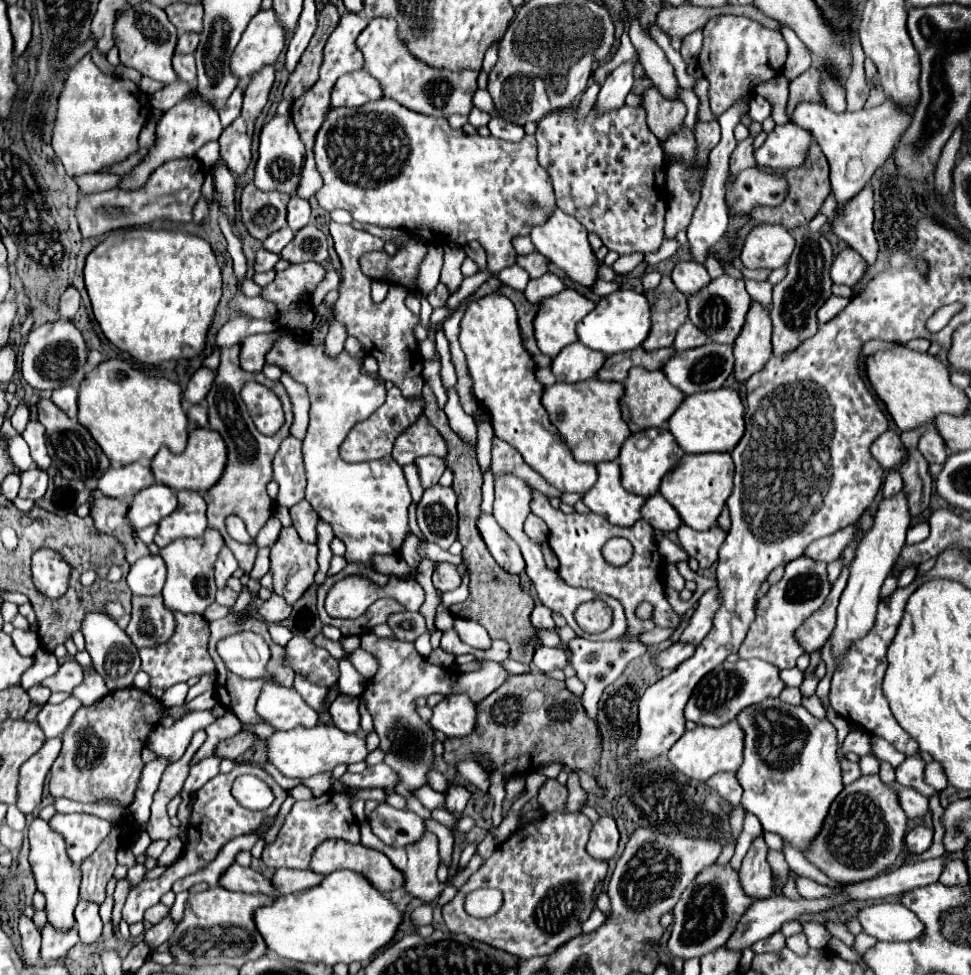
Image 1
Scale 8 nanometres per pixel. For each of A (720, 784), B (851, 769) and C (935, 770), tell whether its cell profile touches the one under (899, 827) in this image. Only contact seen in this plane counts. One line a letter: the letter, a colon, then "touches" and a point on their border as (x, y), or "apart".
A: apart
B: touches (852, 781)
C: apart

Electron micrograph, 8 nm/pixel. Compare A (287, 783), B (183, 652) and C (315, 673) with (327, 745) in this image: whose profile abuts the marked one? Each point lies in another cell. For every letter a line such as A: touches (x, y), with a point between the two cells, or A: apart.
A: touches (283, 773)
B: apart
C: apart

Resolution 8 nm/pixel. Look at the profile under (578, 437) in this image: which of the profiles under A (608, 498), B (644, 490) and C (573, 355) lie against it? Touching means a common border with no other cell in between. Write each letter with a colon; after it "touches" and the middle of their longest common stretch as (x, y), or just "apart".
A: touches (605, 461)
B: touches (622, 445)
C: touches (576, 381)

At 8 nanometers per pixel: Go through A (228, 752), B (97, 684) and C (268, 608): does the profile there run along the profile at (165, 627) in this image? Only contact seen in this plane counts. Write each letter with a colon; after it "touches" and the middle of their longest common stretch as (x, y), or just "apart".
A: apart
B: apart
C: apart

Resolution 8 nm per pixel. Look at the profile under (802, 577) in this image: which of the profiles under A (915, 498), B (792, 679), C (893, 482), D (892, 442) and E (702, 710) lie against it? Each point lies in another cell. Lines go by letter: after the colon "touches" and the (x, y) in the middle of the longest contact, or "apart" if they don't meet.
A: apart
B: touches (787, 668)
C: apart
D: apart
E: touches (763, 661)

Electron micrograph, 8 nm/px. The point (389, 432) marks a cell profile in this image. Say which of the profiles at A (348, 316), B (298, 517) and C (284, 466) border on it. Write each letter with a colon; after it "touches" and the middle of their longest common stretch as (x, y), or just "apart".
A: touches (404, 395)
B: apart
C: apart

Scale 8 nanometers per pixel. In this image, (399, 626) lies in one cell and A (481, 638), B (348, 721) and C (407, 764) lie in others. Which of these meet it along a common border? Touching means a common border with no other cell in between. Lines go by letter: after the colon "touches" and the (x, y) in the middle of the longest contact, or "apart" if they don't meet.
A: apart
B: apart
C: touches (403, 640)

